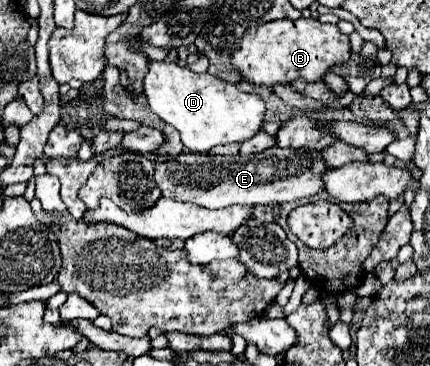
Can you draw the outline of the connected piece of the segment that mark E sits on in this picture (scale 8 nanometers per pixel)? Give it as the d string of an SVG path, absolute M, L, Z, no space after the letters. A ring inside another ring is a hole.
M271 147L257 155L225 157L225 155L197 155L181 153L167 163L155 163L155 181L163 197L175 201L191 201L207 209L221 209L229 205L275 205L303 197L313 197L325 189L323 173L331 167L313 149L283 149Z

